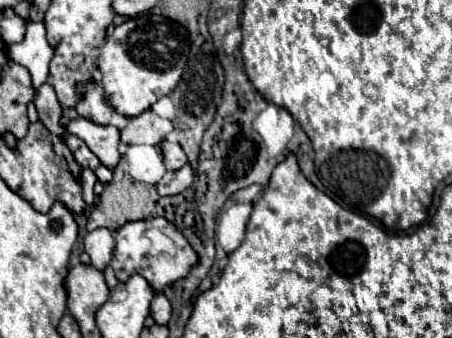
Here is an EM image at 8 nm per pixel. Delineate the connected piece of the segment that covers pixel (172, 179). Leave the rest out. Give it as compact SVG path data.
M184 165L182 169L176 171L166 171L166 175L160 179L160 183L156 185L158 195L178 195L182 191L186 191L194 181L194 171L190 165Z

